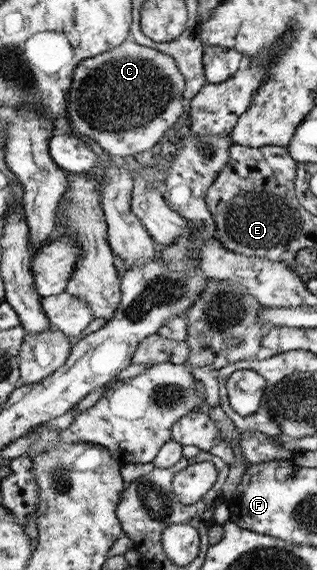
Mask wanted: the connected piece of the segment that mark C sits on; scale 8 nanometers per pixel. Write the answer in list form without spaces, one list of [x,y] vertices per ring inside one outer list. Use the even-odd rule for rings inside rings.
[[[129,38],[119,47],[112,48],[103,54],[84,59],[76,66],[71,90],[68,95],[68,117],[73,133],[81,133],[91,137],[104,151],[112,157],[121,159],[126,155],[136,155],[152,149],[160,137],[172,129],[172,125],[182,117],[184,105],[183,95],[187,83],[179,65],[172,56],[156,51],[150,47],[143,47]]]

